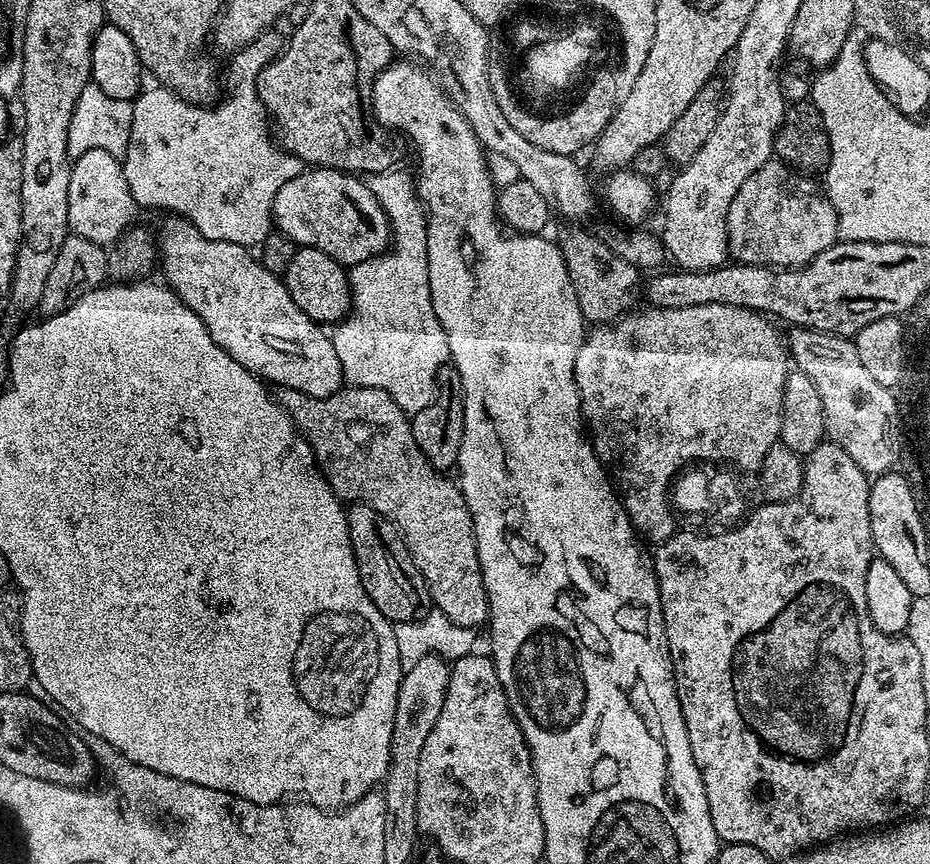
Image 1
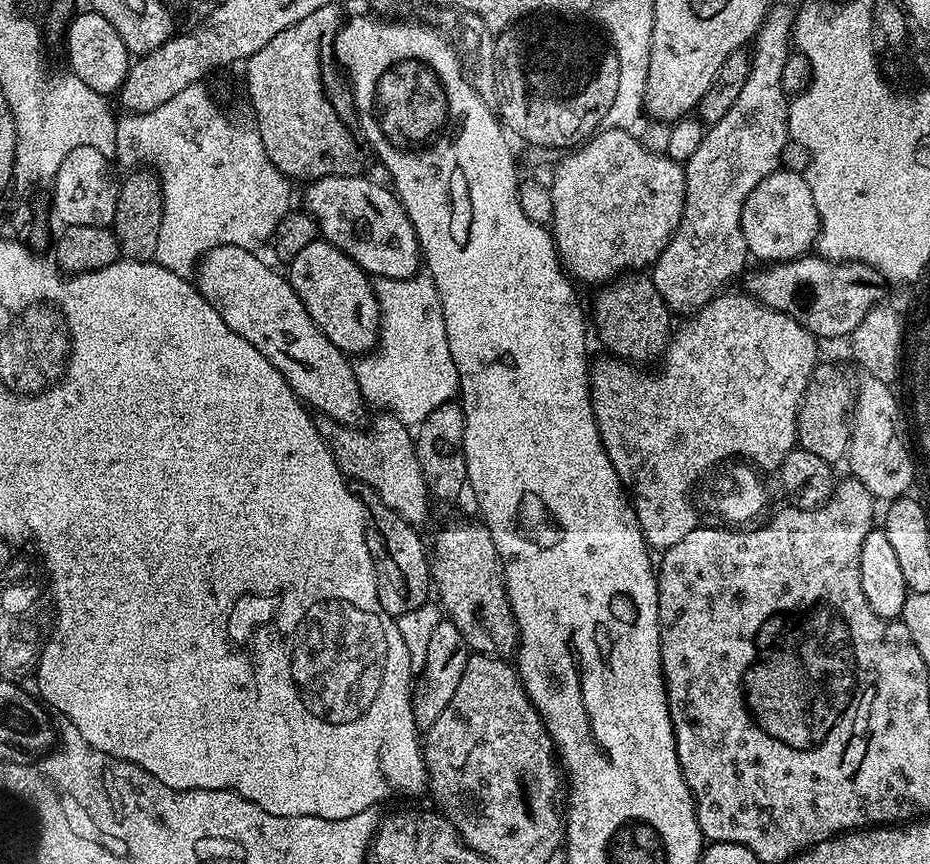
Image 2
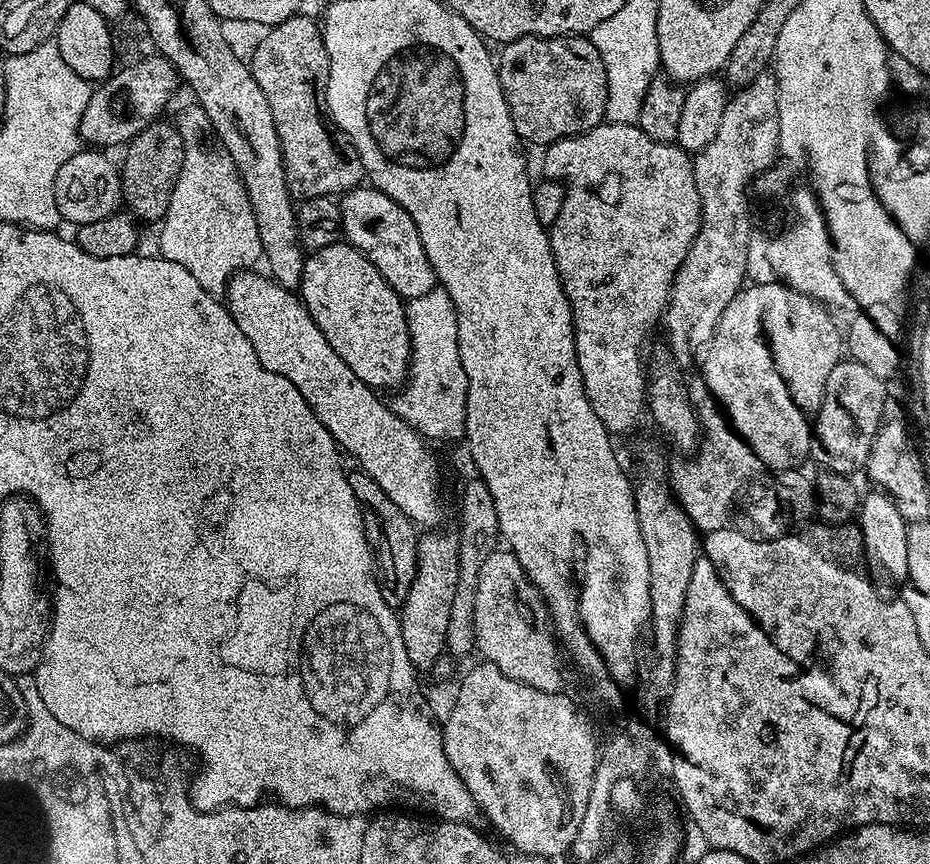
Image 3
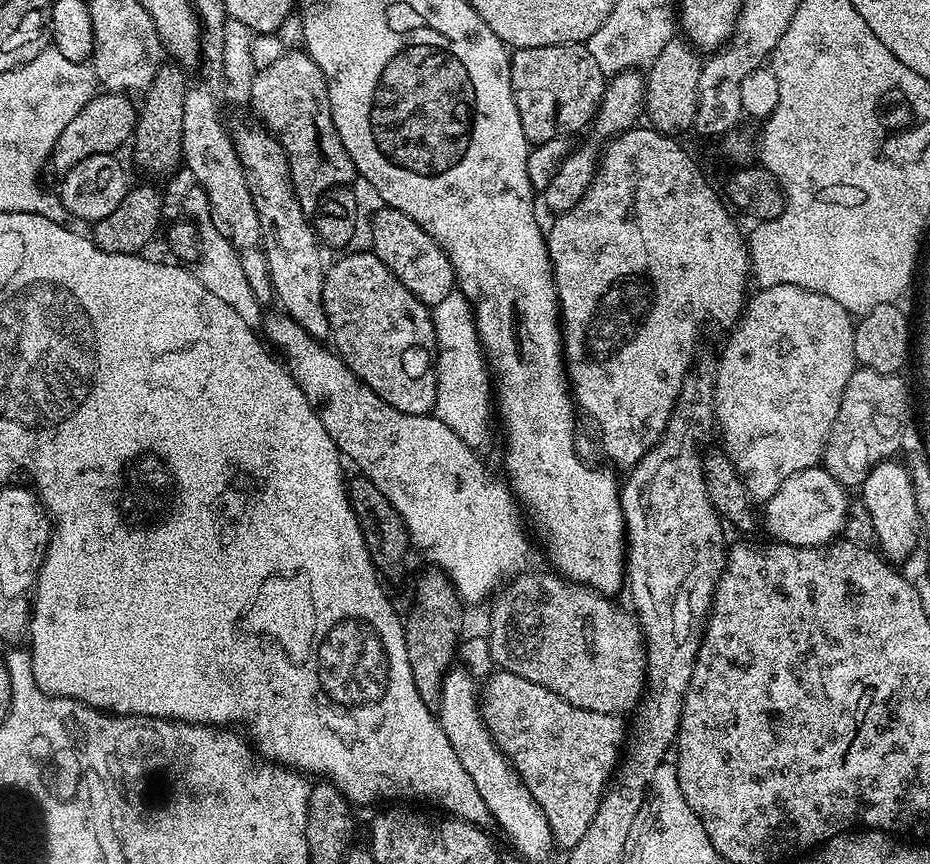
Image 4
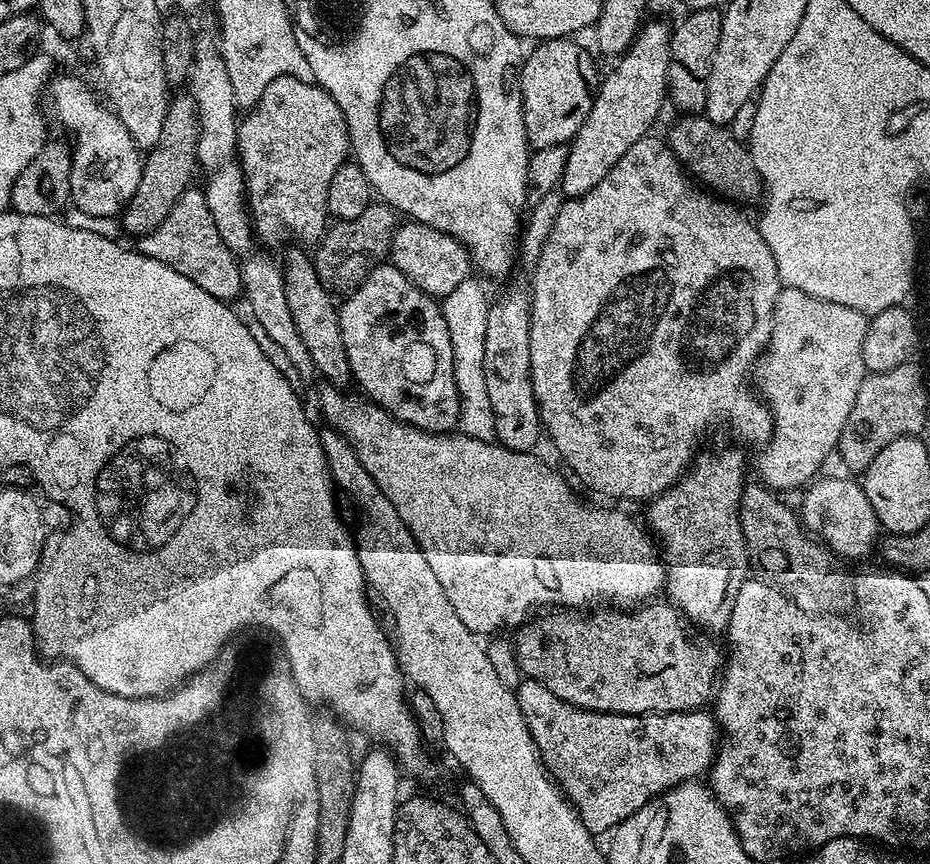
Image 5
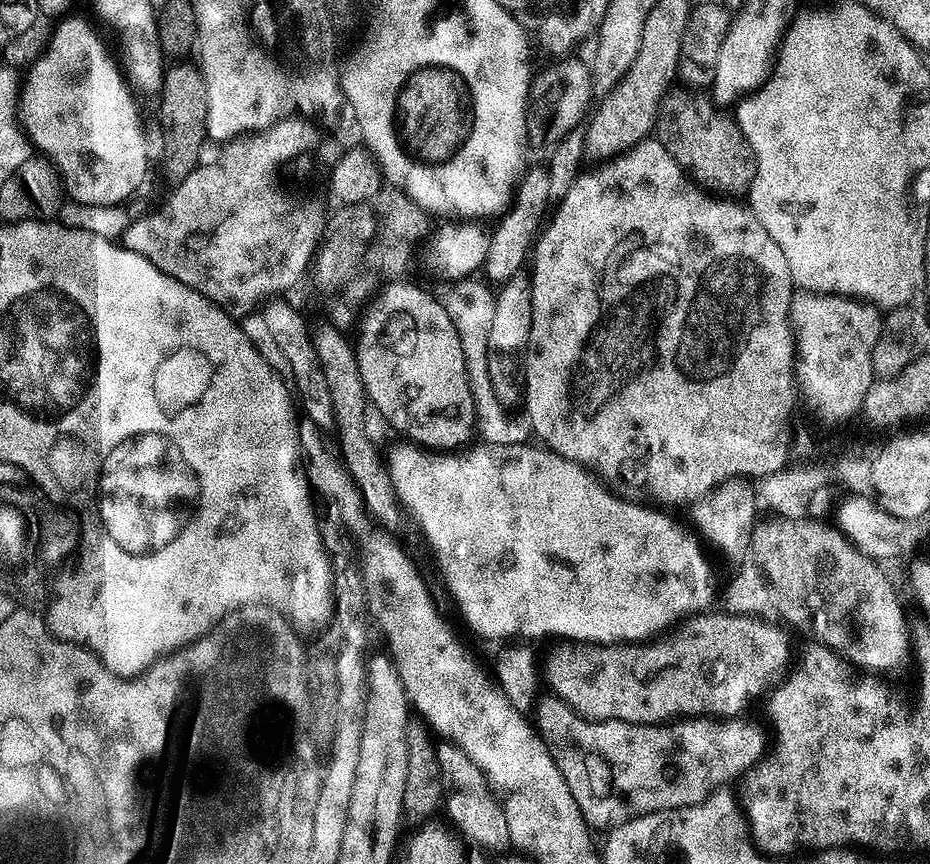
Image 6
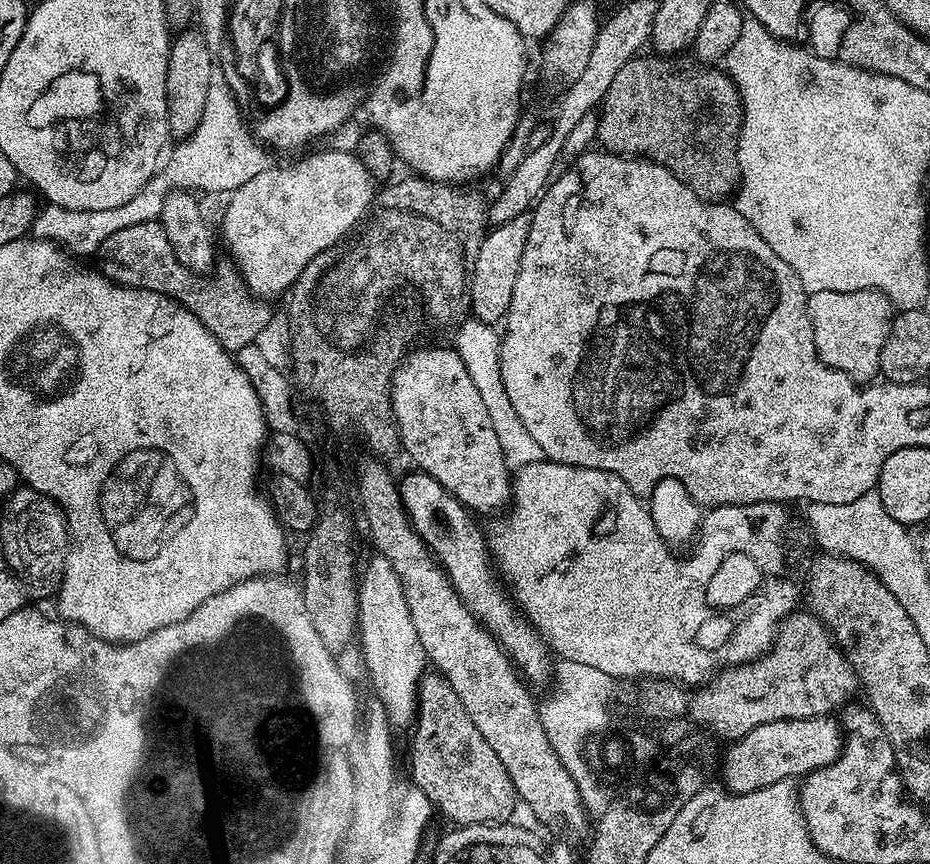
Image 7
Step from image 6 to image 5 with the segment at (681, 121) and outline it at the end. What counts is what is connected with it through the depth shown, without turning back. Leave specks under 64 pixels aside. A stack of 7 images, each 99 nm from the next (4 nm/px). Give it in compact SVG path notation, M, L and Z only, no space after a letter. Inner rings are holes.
M684 114L679 118L681 120L666 135L666 143L681 165L717 197L740 206L745 206L751 200L759 201L762 196L760 175L747 143L741 137L739 140L731 132L731 127L712 124L703 114Z

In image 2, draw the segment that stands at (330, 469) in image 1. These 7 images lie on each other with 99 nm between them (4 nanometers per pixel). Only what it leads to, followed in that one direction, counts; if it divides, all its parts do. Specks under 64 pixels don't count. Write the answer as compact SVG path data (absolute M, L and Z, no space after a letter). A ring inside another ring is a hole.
M376 414L369 428L337 424L327 418L321 419L318 427L328 443L334 462L349 481L360 480L370 486L378 498L382 498L382 502L397 512L407 524L420 526L428 516L430 497L409 425L403 424L397 416ZM483 522L476 524L452 524L444 528L436 536L436 545L430 548L430 580L434 592L440 595L439 607L443 615L461 631L462 638L473 653L481 656L499 656L508 658L515 653L518 643L516 619L508 601L508 591L504 589L504 573L500 556L496 553L494 538L490 538L490 530Z

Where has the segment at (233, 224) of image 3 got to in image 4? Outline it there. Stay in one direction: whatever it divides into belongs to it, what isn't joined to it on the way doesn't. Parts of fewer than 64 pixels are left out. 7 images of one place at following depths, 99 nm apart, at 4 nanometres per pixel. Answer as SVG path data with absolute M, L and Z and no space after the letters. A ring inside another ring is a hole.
M192 186L188 197L184 200L184 208L193 216L189 217L198 225L200 241L198 263L195 265L194 271L199 276L202 286L206 286L206 290L210 290L210 294L222 298L222 302L226 302L226 306L231 306L242 317L242 322L246 322L246 326L259 329L262 324L262 306L254 298L254 290L250 290L250 282L246 282L240 253L236 251L236 247L230 241L222 238L222 234L218 234L218 230L212 224L212 214L208 211L208 199L204 189Z

